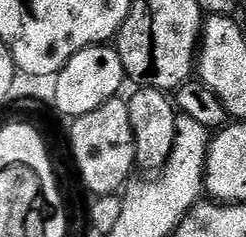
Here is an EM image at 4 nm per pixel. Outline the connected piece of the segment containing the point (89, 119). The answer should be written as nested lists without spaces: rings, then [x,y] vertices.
[[[113,97],[108,103],[96,107],[96,111],[73,118],[69,125],[70,153],[87,191],[99,197],[117,194],[131,180],[130,172],[136,169],[129,104]]]

